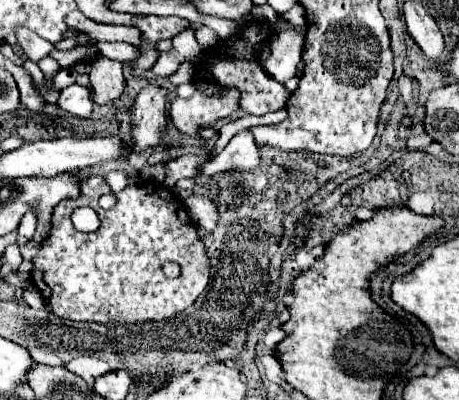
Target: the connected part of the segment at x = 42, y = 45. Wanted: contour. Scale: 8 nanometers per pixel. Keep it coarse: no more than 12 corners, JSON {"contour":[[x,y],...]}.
{"contour":[[18,28],[16,40],[32,62],[48,56],[54,44]]}

